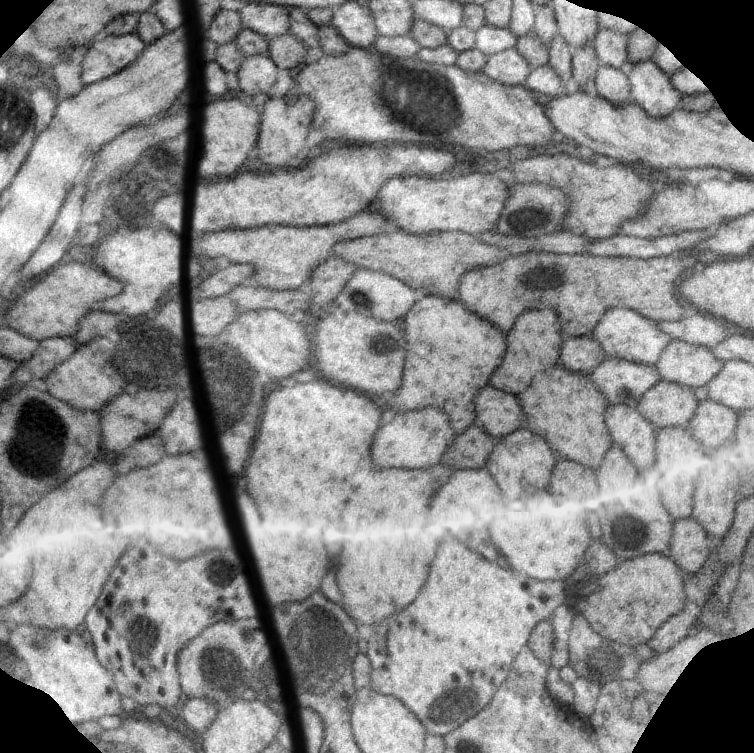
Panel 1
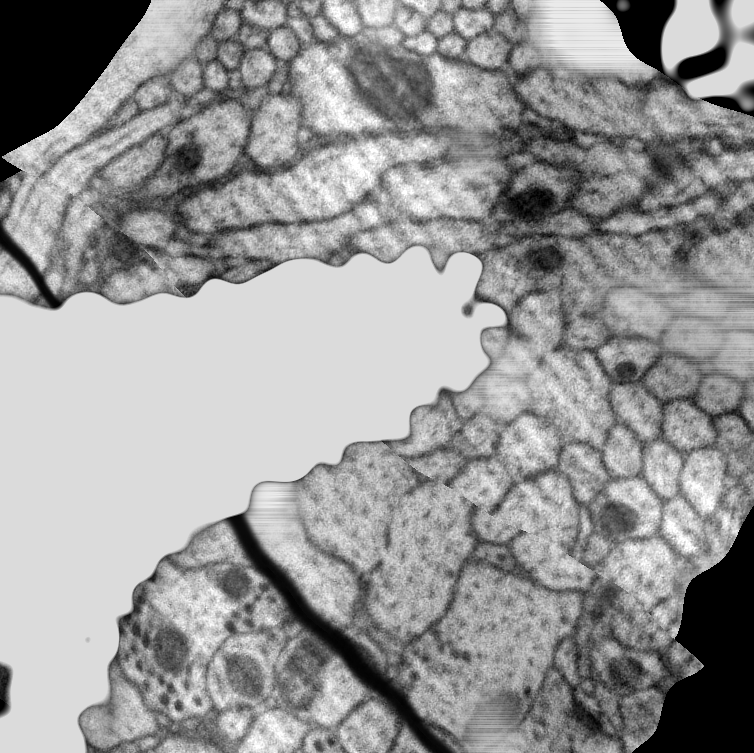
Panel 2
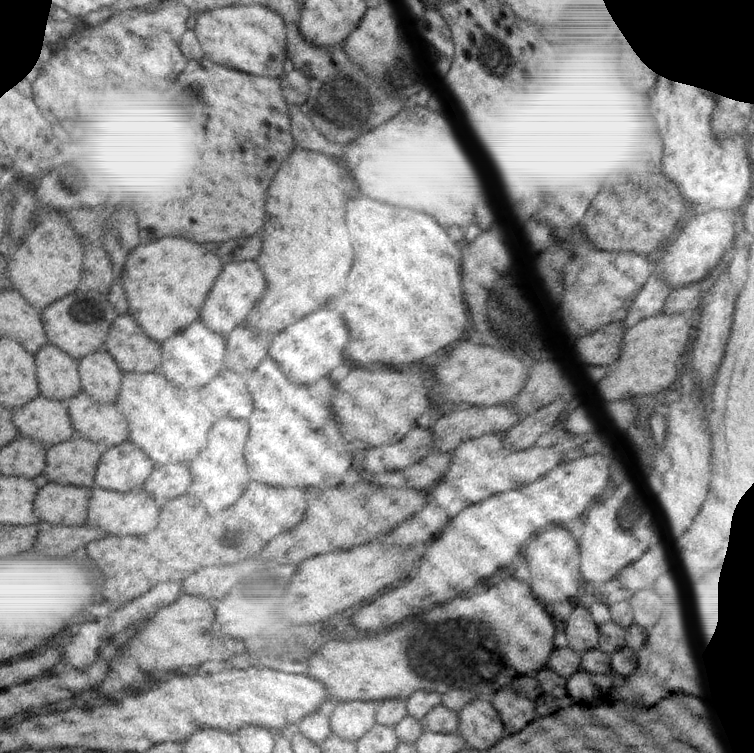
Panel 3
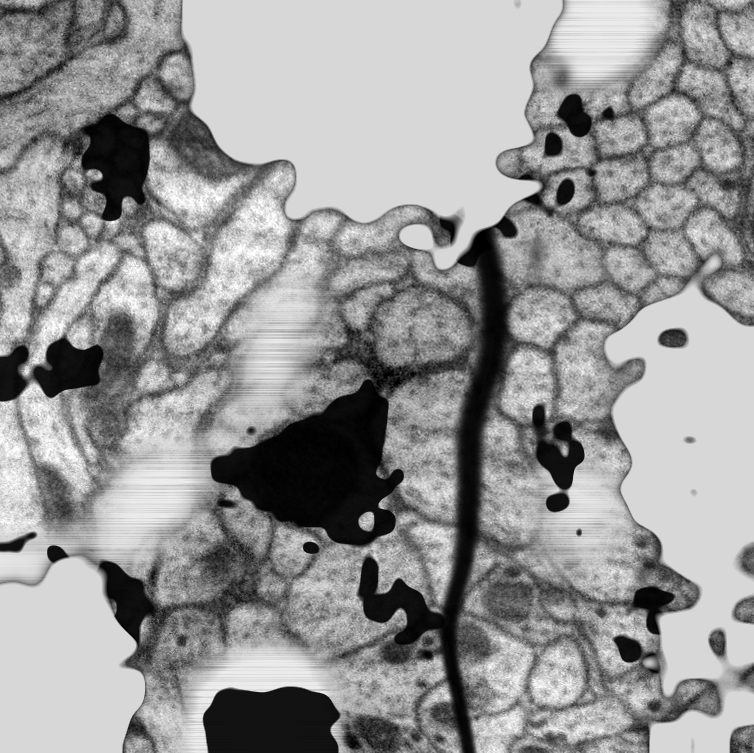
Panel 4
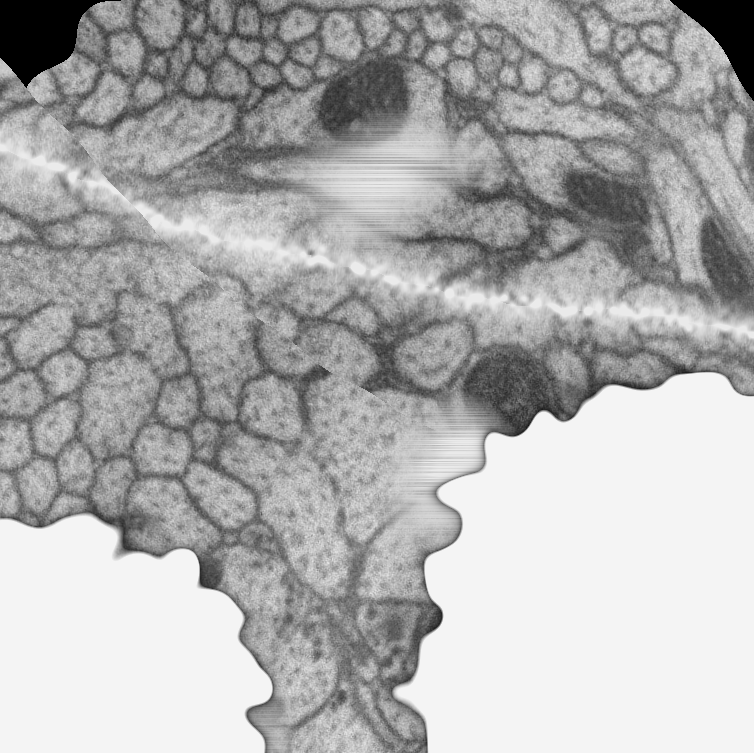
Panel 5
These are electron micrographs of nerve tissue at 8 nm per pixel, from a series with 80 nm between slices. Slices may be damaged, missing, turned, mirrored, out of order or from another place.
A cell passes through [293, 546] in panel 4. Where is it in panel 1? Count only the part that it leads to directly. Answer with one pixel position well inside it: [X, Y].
[184, 430]

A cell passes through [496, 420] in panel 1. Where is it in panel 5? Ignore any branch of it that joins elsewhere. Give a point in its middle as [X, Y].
[179, 404]

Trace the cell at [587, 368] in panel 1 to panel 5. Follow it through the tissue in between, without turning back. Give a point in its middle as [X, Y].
[93, 344]

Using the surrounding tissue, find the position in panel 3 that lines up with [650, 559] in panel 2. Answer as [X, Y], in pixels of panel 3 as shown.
[48, 282]

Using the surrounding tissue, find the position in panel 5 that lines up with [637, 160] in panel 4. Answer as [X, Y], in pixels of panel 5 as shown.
[1, 394]

